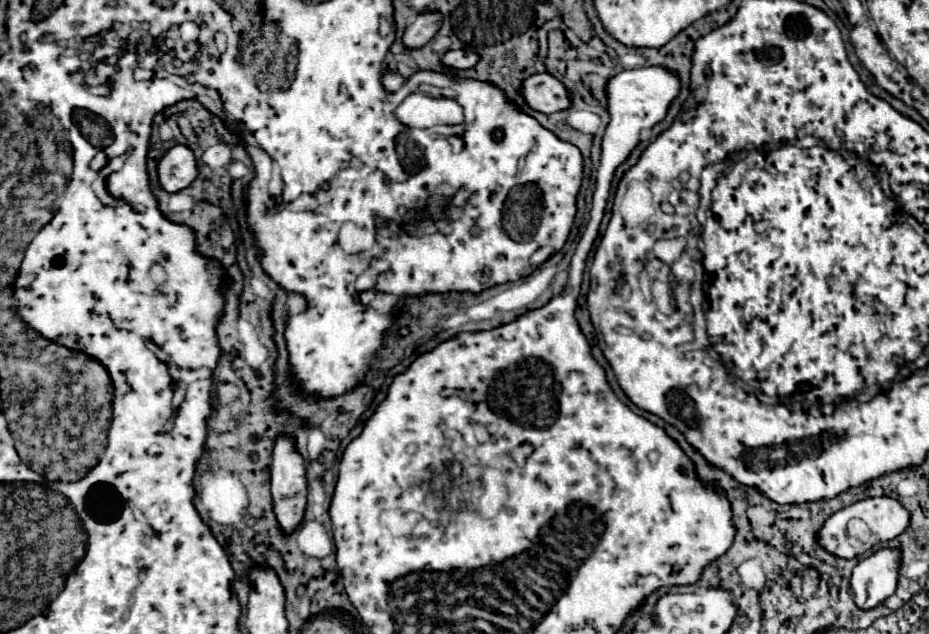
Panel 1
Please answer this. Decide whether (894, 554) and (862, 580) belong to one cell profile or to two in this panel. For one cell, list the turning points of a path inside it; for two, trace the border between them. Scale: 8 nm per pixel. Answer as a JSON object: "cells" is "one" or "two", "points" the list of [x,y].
{"cells":"one","points":[[877,568]]}

